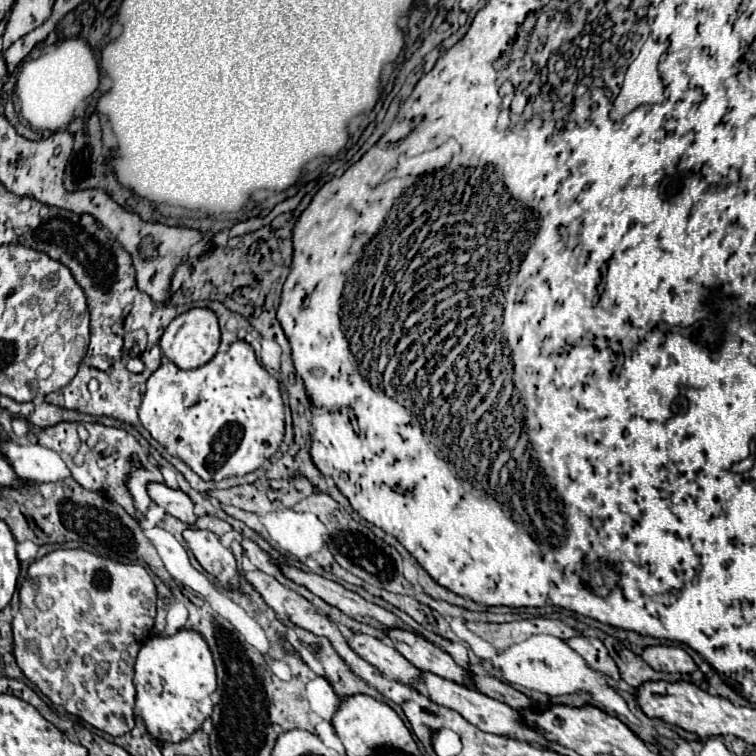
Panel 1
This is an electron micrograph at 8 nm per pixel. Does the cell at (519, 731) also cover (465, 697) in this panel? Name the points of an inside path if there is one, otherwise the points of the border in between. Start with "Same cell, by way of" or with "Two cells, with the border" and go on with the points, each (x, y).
Same cell, by way of (490, 705)

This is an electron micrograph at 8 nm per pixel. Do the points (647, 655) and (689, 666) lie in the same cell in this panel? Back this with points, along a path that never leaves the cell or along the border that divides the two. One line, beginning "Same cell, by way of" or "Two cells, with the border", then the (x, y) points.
Same cell, by way of (665, 652)

